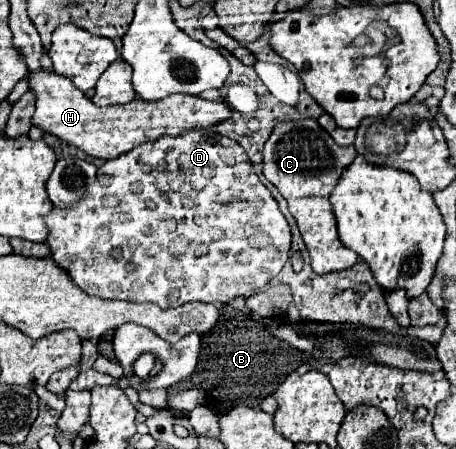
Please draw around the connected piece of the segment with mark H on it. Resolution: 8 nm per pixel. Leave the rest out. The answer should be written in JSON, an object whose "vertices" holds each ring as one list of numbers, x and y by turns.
{"vertices":[[38,69,34,73,28,73,26,79,28,91,36,95,36,111,32,117,32,125,82,149,86,155,104,161,128,153,144,141,156,141,162,135,178,135,184,129,206,129,230,117,230,107,226,103,186,93,176,93,160,101,134,99,126,105,96,107,92,99,88,99,80,89,76,89,76,85,64,75]]}

